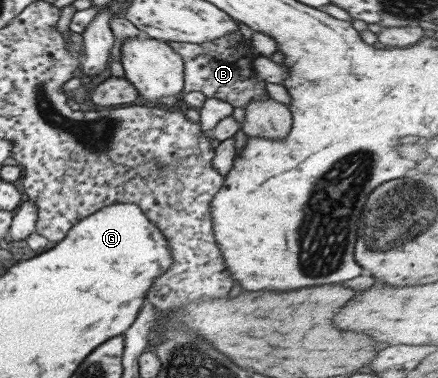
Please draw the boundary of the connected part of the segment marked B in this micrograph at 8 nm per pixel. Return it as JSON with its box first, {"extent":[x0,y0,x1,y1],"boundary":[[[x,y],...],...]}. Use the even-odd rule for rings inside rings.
{"extent":[167,31,270,109],"boundary":[[[231,31],[223,37],[214,41],[205,41],[195,44],[191,42],[167,41],[167,44],[181,54],[185,62],[184,89],[182,94],[187,92],[203,92],[206,97],[227,100],[235,109],[243,109],[251,102],[261,102],[270,98],[265,81],[257,78],[257,71],[253,62],[258,57],[253,50],[252,43],[247,43],[239,47],[239,42],[243,42],[241,31]]]}

